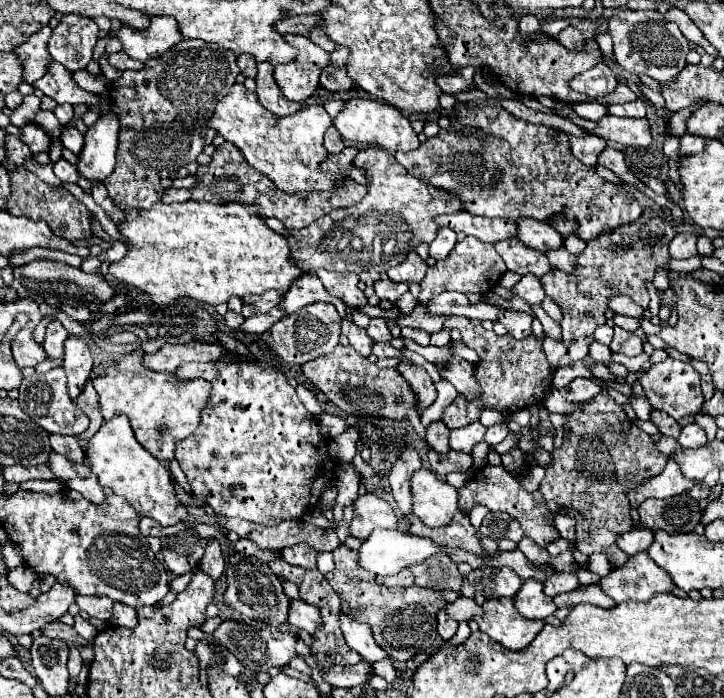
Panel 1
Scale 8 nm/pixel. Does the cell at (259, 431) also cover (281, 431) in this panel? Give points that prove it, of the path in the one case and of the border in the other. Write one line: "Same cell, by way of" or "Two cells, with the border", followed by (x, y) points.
Same cell, by way of (268, 430)

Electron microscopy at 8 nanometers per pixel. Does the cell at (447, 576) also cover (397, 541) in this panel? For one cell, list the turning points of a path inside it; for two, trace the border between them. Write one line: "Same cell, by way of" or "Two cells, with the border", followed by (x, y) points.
Two cells, with the border (408, 568), (413, 564), (424, 562), (429, 556), (445, 552)

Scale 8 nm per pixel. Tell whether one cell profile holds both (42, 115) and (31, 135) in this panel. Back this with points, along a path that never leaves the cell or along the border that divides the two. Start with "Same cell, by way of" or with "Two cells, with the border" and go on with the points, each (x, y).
Two cells, with the border (33, 123), (35, 123), (37, 126), (40, 126), (43, 130), (45, 130), (45, 132), (47, 132), (47, 134), (52, 138), (52, 141), (54, 143)

